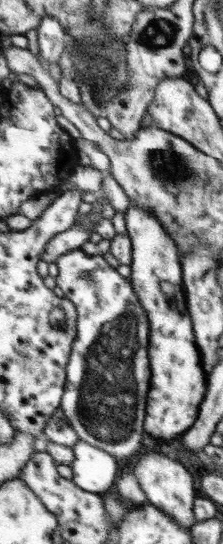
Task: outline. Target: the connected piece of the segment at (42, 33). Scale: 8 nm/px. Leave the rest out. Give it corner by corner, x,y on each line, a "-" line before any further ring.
43,17
36,31
39,61
44,65
49,65
49,63
56,63
58,65
67,37
63,33
61,25
53,17

